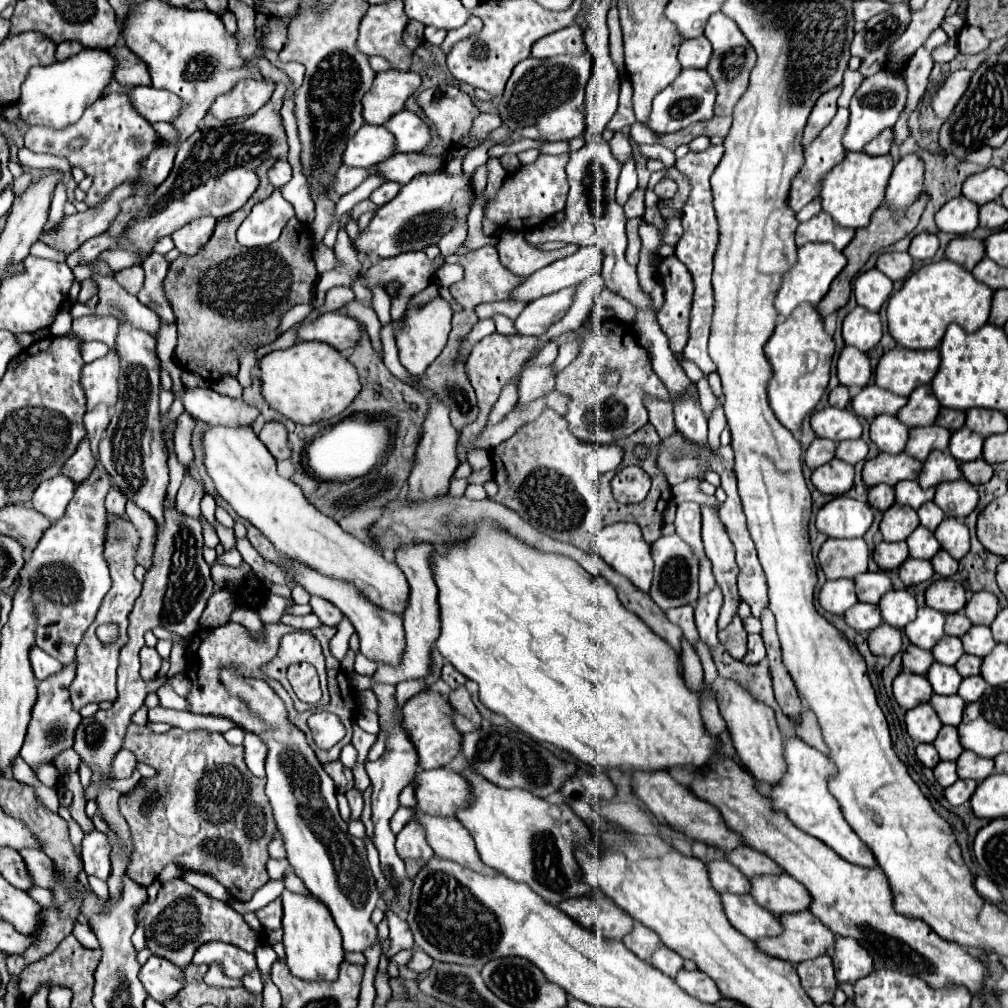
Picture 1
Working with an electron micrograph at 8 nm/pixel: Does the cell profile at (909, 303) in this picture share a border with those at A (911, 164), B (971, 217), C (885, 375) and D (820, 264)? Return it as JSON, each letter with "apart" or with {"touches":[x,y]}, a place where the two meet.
{"A":"apart","B":"apart","C":{"touches":[915,349]},"D":"apart"}

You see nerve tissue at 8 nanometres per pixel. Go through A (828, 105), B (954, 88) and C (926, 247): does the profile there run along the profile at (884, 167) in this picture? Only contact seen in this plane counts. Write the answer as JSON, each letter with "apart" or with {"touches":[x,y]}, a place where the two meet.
{"A":"apart","B":"apart","C":"apart"}

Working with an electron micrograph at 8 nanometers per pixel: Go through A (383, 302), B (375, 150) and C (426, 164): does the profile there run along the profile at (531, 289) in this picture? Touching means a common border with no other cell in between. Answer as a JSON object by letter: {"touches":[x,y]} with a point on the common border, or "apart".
{"A":"apart","B":"apart","C":"apart"}

